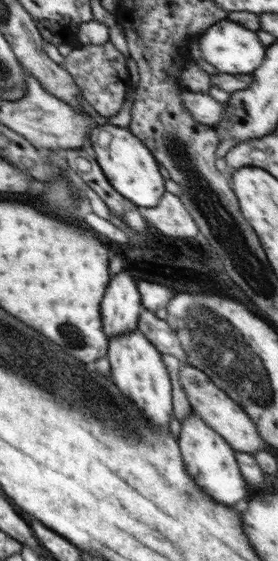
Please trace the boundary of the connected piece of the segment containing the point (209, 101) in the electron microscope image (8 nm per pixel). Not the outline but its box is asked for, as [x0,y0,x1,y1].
[181,91,227,126]

